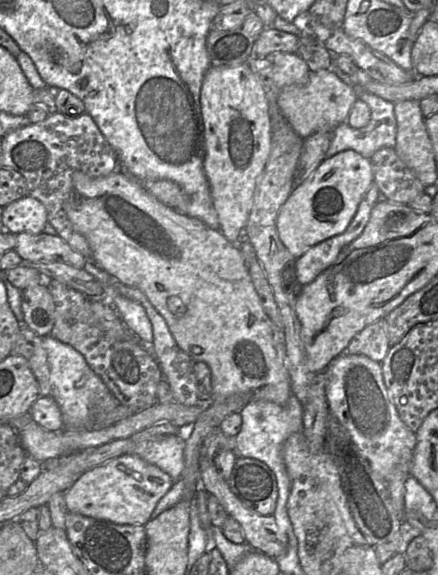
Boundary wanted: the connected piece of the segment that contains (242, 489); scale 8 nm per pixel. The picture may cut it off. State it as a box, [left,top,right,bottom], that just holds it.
[228,458,278,515]

